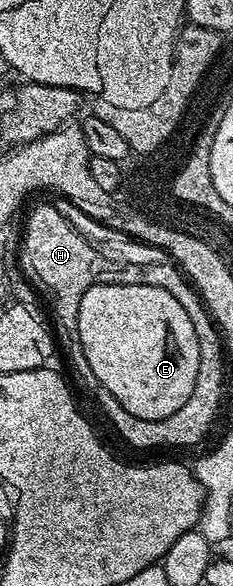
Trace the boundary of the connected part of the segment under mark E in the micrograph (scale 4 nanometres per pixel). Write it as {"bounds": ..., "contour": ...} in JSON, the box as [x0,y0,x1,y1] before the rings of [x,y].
{"bounds":[78,284,200,420],"contour":[[[140,284],[93,286],[88,288],[88,292],[84,292],[84,300],[80,300],[78,323],[80,324],[80,344],[84,348],[88,368],[92,368],[94,373],[93,381],[98,386],[108,388],[108,392],[112,392],[112,396],[116,396],[116,400],[120,404],[124,404],[124,408],[128,412],[132,412],[132,416],[136,416],[140,420],[164,420],[168,416],[172,416],[172,412],[180,412],[180,408],[184,408],[184,404],[188,404],[188,400],[192,396],[192,388],[196,384],[196,372],[200,364],[200,348],[196,340],[196,332],[192,328],[192,320],[188,320],[188,312],[184,312],[184,308],[180,308],[180,300],[176,300],[176,296],[172,296],[172,292],[164,292],[164,288],[159,286],[141,286]]]}

